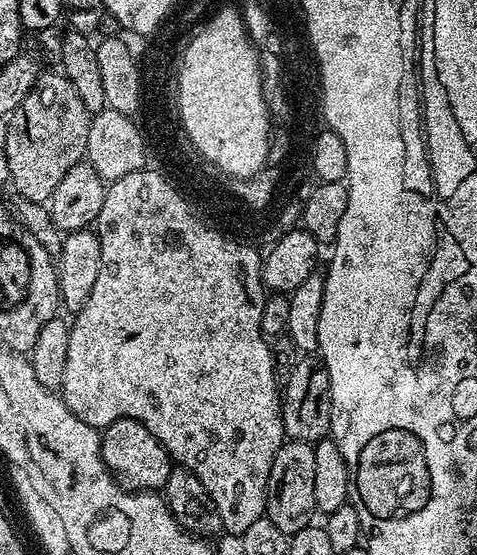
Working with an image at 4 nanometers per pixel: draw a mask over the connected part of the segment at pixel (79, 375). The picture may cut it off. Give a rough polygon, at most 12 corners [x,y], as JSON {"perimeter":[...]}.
{"perimeter":[[106,189],[62,401],[240,538],[284,443],[250,249]]}

